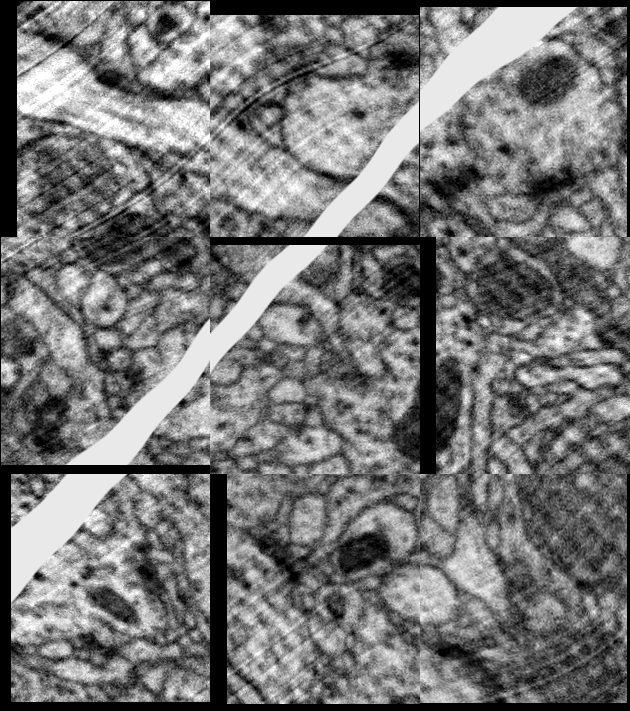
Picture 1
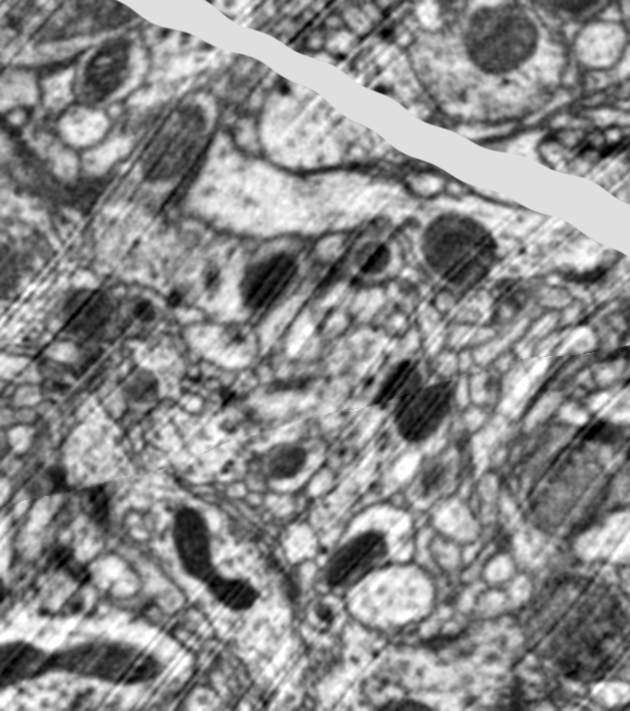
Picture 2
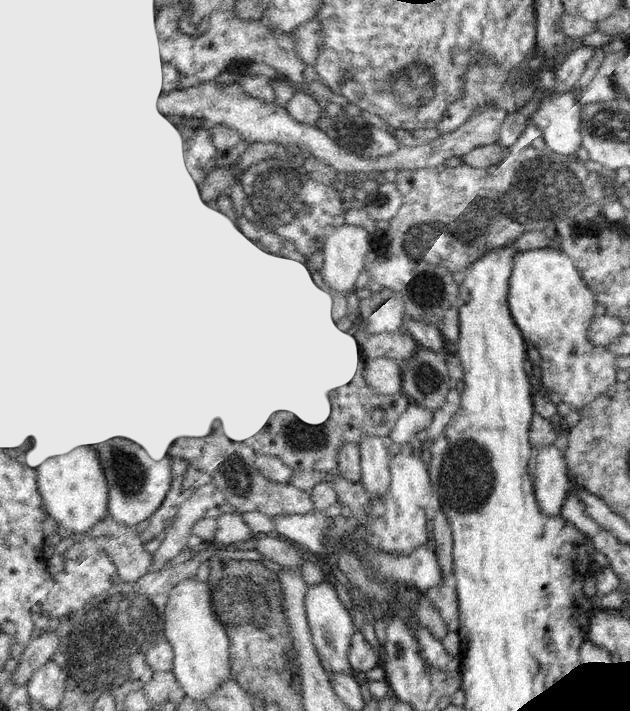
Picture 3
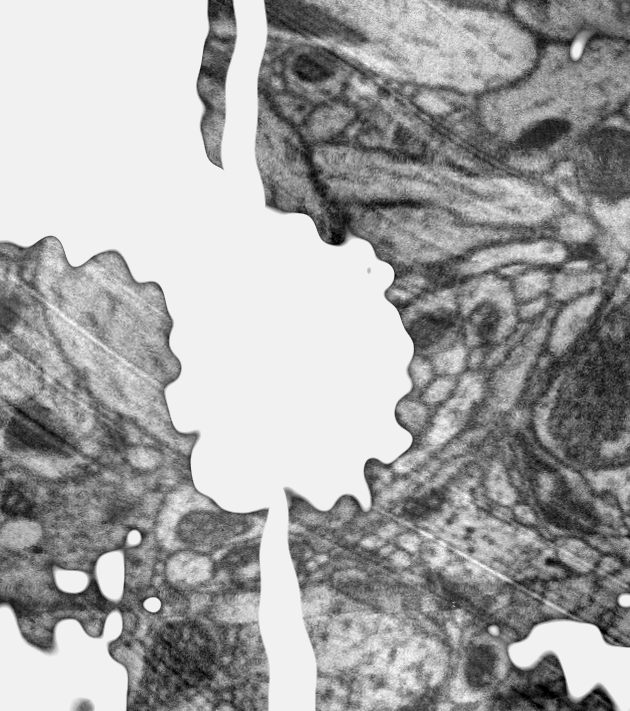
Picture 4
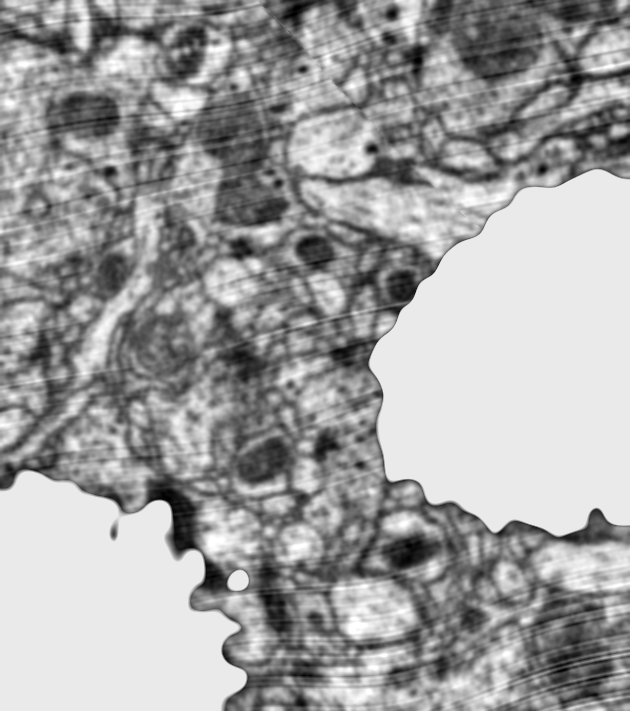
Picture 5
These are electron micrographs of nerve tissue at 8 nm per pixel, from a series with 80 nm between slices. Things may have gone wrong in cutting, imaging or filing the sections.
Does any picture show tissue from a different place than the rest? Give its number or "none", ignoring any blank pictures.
4

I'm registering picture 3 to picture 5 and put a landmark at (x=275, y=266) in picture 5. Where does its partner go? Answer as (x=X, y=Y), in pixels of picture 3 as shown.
(x=369, y=285)

